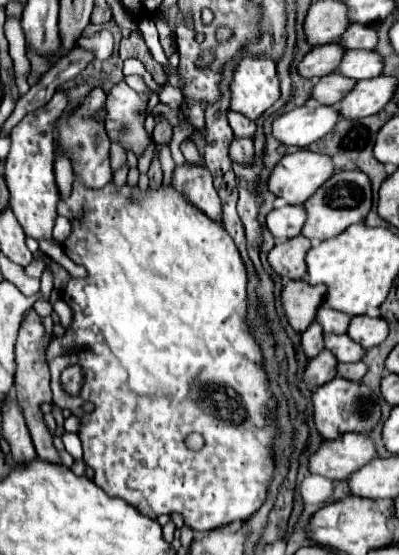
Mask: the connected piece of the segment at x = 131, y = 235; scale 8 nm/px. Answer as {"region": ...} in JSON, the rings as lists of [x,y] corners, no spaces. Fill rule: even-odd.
{"region":[[[75,173],[71,195],[59,201],[57,213],[71,221],[71,235],[63,241],[63,251],[73,263],[83,265],[87,269],[87,277],[83,279],[71,277],[67,287],[61,293],[61,299],[71,307],[73,315],[81,311],[81,323],[73,321],[67,327],[63,337],[51,339],[47,347],[47,363],[51,369],[53,403],[57,403],[61,409],[71,409],[71,413],[81,421],[77,433],[83,443],[83,459],[95,471],[93,481],[111,497],[121,497],[123,501],[131,503],[137,511],[141,511],[151,519],[157,519],[161,513],[179,513],[185,525],[189,525],[195,531],[211,531],[233,521],[245,521],[245,517],[249,517],[261,507],[267,493],[267,485],[273,477],[273,459],[269,451],[271,451],[275,427],[273,427],[273,421],[269,421],[269,409],[273,409],[273,397],[267,387],[267,377],[263,371],[263,355],[255,339],[249,335],[249,329],[245,327],[247,271],[233,239],[229,237],[229,233],[221,223],[213,221],[211,217],[205,217],[205,213],[195,209],[195,205],[189,205],[189,201],[185,201],[185,197],[181,197],[177,189],[173,189],[173,185],[161,185],[159,189],[149,187],[147,191],[141,191],[139,187],[131,187],[129,183],[125,183],[123,187],[115,187],[115,183],[111,181],[111,185],[105,185],[103,189],[85,189],[85,183]],[[75,347],[81,347],[77,357],[63,357],[65,349],[75,349]],[[69,365],[79,365],[83,369],[83,387],[79,395],[69,395],[67,391],[63,391],[59,377],[61,377],[61,371]],[[85,401],[91,401],[95,405],[93,413],[81,411],[81,405]],[[193,431],[201,433],[205,439],[205,447],[201,451],[193,451],[185,445],[187,435]]]}

